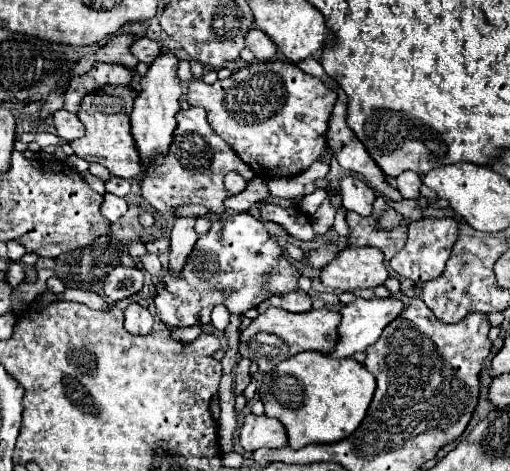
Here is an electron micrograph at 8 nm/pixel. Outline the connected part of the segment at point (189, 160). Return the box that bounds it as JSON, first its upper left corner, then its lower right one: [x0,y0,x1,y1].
[141,108,253,216]

